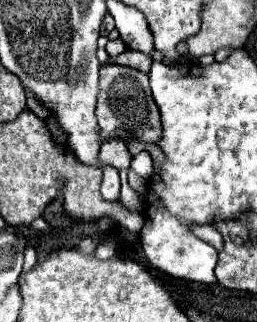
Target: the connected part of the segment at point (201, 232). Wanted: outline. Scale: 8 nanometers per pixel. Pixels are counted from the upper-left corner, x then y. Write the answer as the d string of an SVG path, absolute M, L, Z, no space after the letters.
M191 223L189 229L191 229L191 233L195 233L199 239L207 241L209 245L213 245L217 251L223 249L223 239L219 237L219 231L217 231L213 225L195 225L195 223Z

